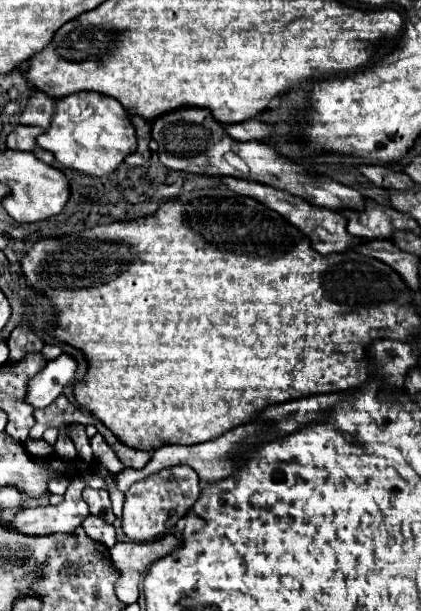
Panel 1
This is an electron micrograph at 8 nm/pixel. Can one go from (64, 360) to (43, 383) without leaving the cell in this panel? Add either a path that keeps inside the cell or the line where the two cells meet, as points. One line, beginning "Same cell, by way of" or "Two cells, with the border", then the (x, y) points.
Same cell, by way of (46, 378)

